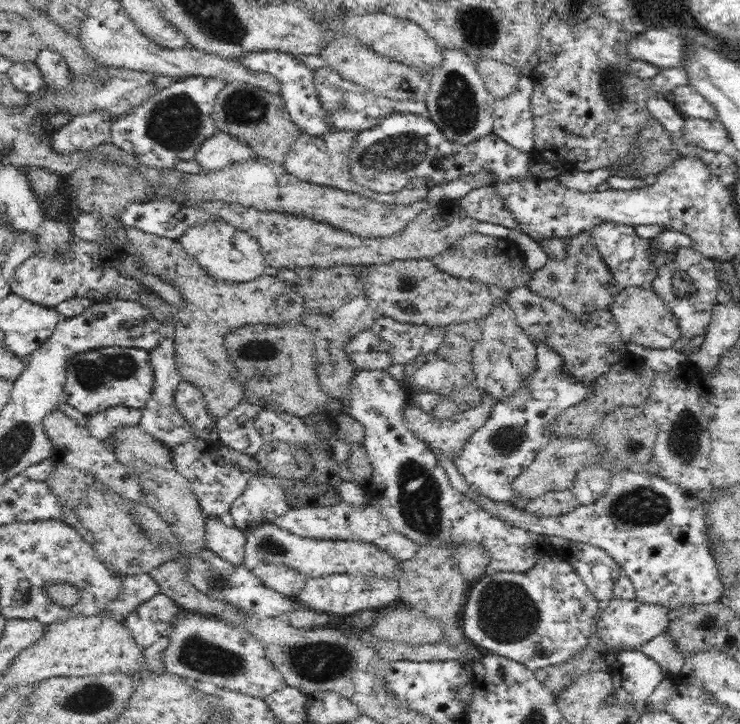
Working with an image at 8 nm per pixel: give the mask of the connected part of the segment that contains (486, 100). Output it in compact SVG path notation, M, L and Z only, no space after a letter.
M444 49L442 63L431 71L430 88L425 94L428 116L447 140L460 145L471 144L493 132L495 99L487 91L475 63L475 59L462 50Z

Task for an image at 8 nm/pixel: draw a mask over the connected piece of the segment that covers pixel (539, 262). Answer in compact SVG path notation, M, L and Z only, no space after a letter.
M482 222L482 226L478 226L480 234L494 234L494 236L502 236L515 242L522 253L525 269L528 272L533 272L542 268L546 264L547 254L540 246L539 242L524 234L518 227L513 229L501 224L494 224L493 222Z

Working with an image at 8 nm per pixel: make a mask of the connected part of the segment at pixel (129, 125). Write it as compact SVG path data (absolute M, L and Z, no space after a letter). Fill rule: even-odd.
M203 76L176 80L136 106L131 114L118 116L112 122L109 140L125 153L132 155L136 161L150 168L172 169L180 160L192 160L202 144L217 132L211 114L216 97L225 84L223 80Z

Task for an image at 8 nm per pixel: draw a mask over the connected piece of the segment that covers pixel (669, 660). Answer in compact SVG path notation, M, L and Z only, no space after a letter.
M667 631L641 644L639 650L658 662L666 673L679 673L685 663L682 653Z

